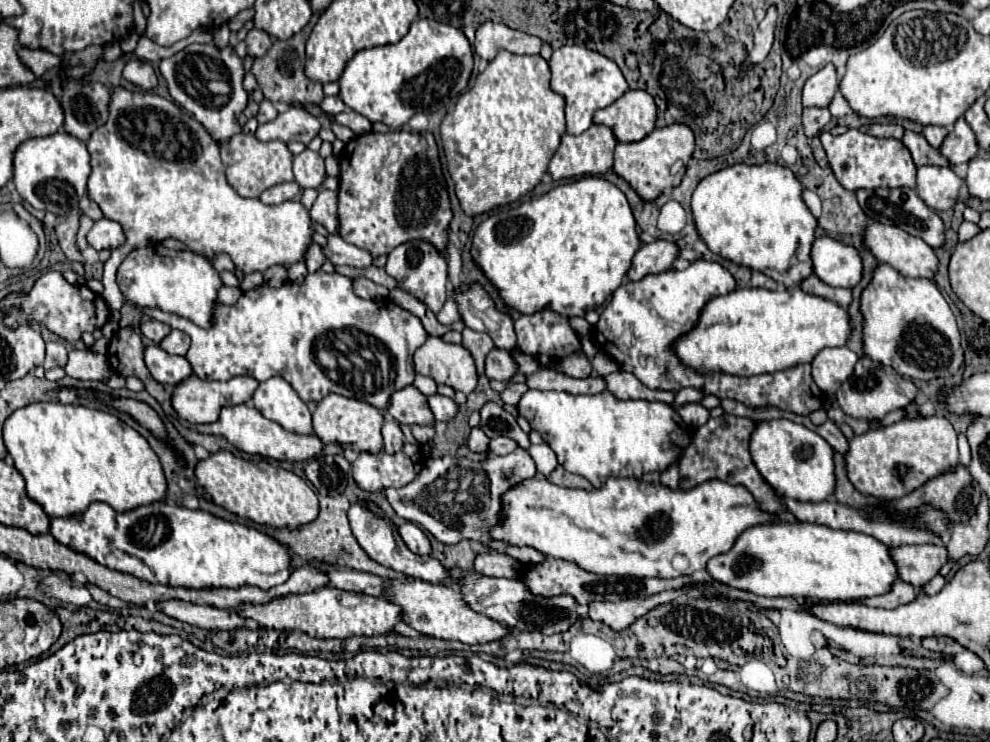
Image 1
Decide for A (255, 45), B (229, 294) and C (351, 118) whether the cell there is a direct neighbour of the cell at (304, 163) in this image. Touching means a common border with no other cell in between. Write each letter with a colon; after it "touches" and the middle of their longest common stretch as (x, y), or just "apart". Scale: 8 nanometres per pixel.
A: apart
B: apart
C: apart

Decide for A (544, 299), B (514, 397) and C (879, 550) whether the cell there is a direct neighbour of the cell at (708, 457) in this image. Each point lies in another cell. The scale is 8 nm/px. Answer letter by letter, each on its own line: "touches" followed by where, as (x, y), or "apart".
A: apart
B: apart
C: touches (789, 522)

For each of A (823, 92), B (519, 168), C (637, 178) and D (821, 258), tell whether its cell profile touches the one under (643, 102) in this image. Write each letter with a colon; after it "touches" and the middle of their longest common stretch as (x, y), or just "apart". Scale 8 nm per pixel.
A: apart
B: apart
C: touches (637, 141)
D: apart

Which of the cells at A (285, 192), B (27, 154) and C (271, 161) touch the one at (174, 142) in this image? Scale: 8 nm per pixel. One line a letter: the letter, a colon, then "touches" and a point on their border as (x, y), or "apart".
A: touches (274, 204)
B: touches (90, 166)
C: touches (227, 180)

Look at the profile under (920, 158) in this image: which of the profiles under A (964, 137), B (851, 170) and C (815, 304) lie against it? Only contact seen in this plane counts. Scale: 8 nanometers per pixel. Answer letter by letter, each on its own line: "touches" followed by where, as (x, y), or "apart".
A: touches (943, 156)
B: touches (909, 153)
C: apart

